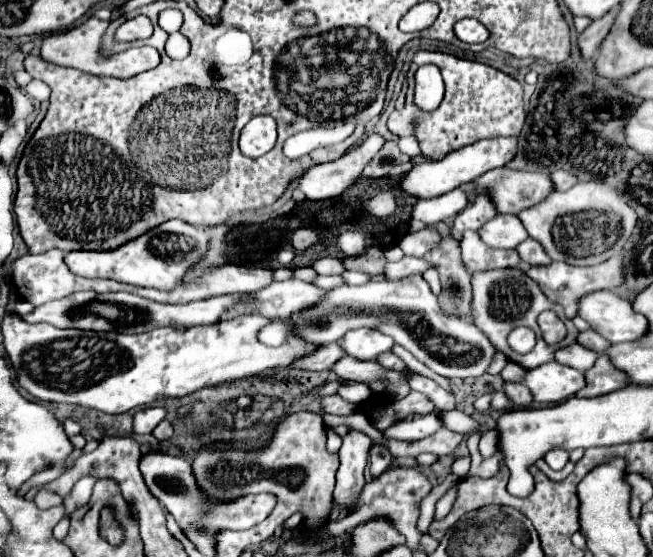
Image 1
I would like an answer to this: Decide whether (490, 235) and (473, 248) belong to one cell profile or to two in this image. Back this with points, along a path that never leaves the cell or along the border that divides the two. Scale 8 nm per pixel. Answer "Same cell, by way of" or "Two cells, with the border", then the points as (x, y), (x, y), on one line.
Two cells, with the border (477, 232), (478, 236), (481, 238), (481, 241), (485, 243), (485, 245), (488, 245), (490, 248), (502, 250), (515, 250)

